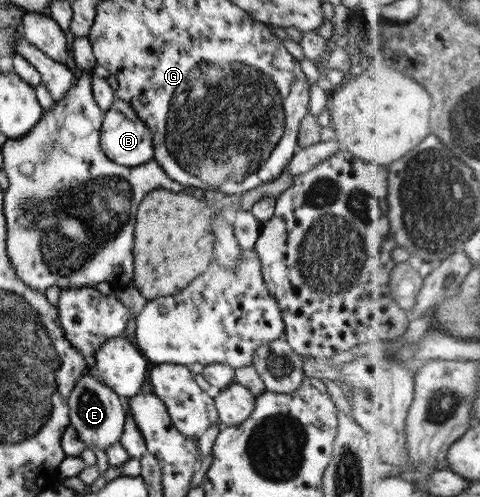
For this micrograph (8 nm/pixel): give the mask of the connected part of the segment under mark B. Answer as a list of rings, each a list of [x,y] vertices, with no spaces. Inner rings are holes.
[[[114,99],[104,113],[99,130],[99,147],[113,163],[127,167],[137,167],[153,159],[151,132],[137,117],[131,106],[124,101]]]

